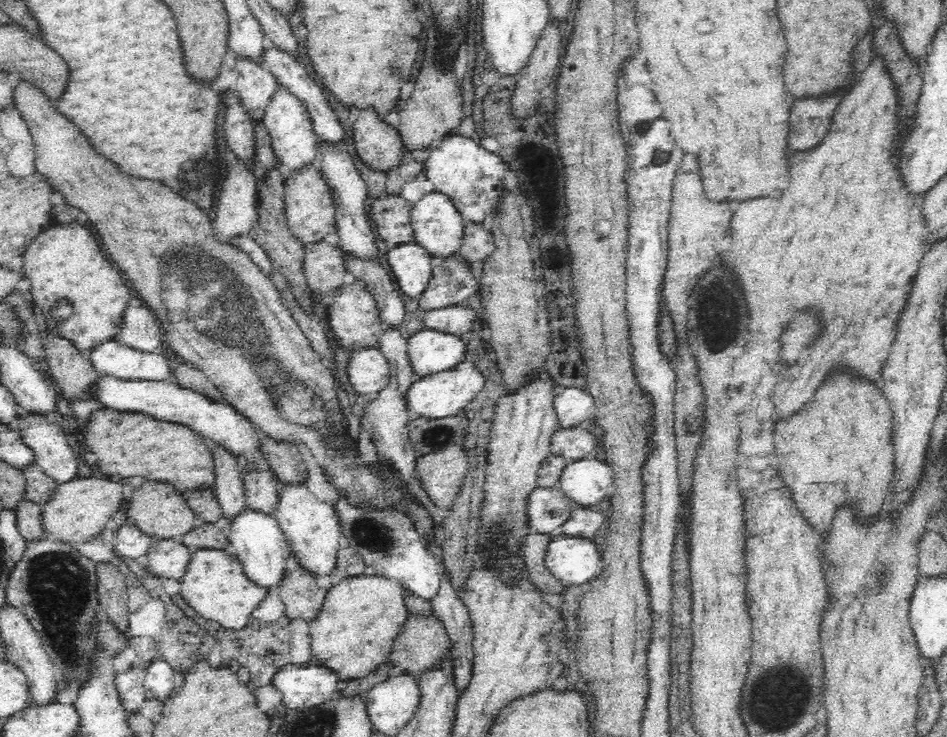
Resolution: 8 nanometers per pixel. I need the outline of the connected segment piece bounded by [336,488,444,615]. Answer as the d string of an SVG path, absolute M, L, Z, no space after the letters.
M338 490L336 512L339 516L340 547L352 547L367 564L374 567L376 576L398 581L403 586L409 615L428 615L433 612L431 598L440 588L440 576L444 572L442 562L428 550L426 541L416 530L408 511L395 508L395 500L379 504L377 500L353 502L347 490Z

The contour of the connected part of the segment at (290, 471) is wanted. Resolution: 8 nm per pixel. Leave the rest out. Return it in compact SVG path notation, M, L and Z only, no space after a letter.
M261 432L264 438L258 442L264 463L280 477L284 483L305 484L308 470L302 453L294 442L275 440Z

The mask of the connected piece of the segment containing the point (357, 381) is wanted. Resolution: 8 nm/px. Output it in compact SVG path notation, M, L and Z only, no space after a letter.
M378 346L353 349L347 369L354 391L362 396L380 393L390 380L388 360Z

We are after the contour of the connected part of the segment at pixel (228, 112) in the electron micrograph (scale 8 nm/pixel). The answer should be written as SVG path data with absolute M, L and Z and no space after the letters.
M226 90L222 100L225 107L223 128L227 145L234 156L253 174L256 145L252 120L246 115L246 109L240 104L239 97Z

